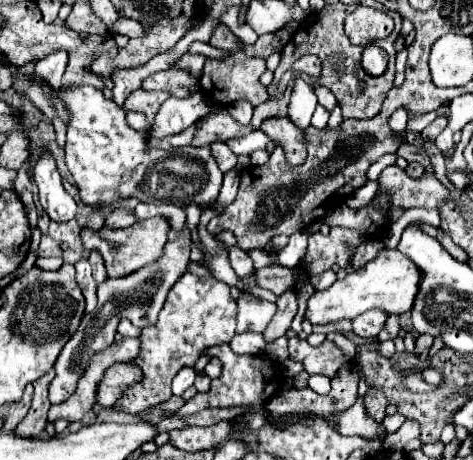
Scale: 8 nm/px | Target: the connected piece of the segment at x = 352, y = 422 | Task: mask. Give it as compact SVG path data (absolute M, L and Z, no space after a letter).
M356 357L354 360L358 365L357 372L360 376L357 400L349 410L345 410L343 414L339 414L335 422L327 422L327 424L331 428L337 428L337 432L343 434L343 436L363 436L363 438L369 438L369 440L375 438L375 436L383 436L385 438L387 436L385 428L365 414L363 397L368 387L360 361Z

